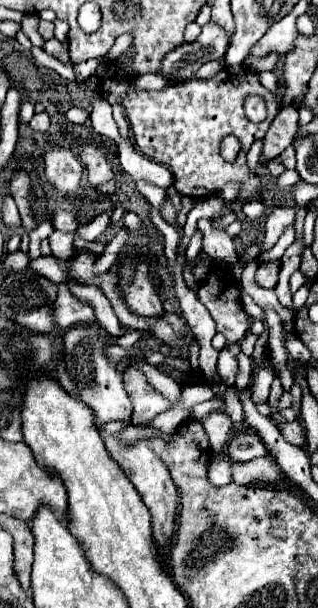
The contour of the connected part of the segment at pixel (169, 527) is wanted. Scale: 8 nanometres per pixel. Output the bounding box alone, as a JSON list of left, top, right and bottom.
[105,435,177,545]

